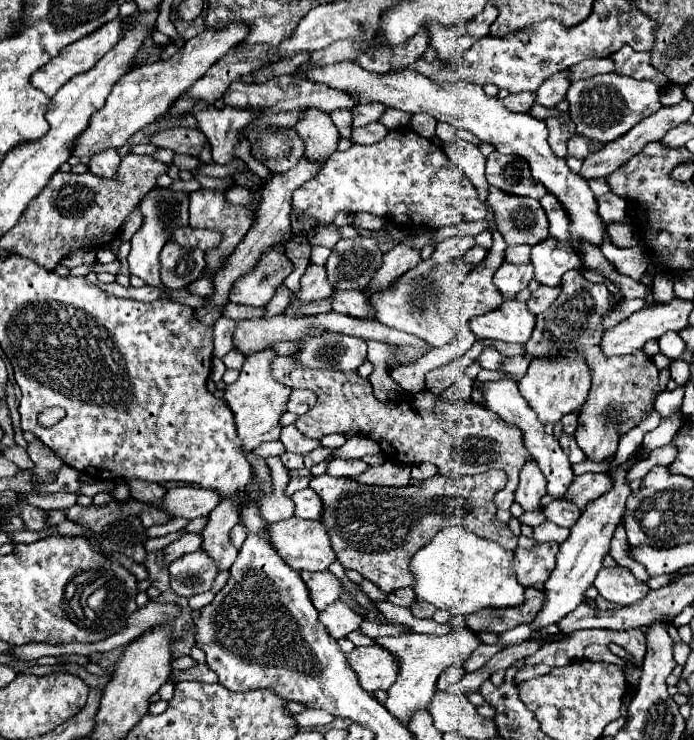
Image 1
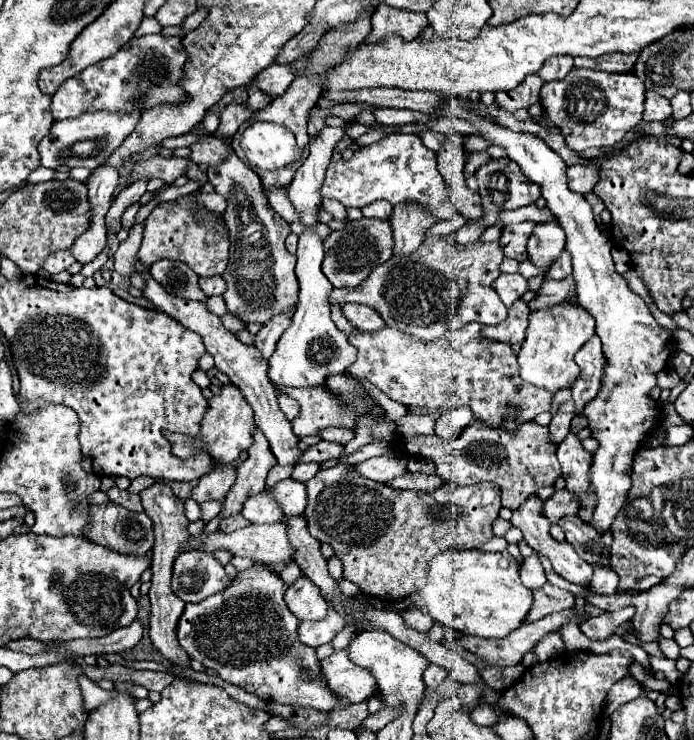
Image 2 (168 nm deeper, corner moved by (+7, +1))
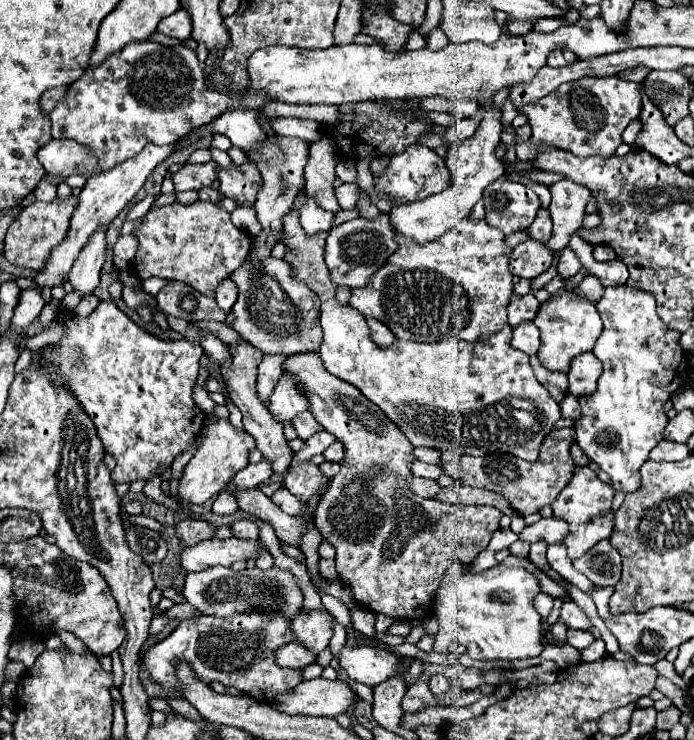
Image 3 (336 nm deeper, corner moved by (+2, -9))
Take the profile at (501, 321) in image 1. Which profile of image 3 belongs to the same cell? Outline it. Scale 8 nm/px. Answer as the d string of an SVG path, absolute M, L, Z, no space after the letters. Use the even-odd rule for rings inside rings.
M522 322L514 328L510 344L516 350L522 350L528 356L532 356L532 354L536 354L538 346L540 346L540 332L536 330L536 326L532 322Z

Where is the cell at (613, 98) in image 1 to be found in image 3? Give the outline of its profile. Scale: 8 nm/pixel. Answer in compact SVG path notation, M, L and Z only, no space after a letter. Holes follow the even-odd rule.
M616 76L580 78L562 84L536 104L520 110L532 124L532 138L550 146L570 150L576 156L612 156L622 144L624 128L642 112L640 84L620 80Z

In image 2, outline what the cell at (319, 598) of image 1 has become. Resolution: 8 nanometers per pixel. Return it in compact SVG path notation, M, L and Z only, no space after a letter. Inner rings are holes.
M305 576L287 588L285 602L299 620L323 620L327 616L327 602L319 588L315 588L315 584L311 584Z

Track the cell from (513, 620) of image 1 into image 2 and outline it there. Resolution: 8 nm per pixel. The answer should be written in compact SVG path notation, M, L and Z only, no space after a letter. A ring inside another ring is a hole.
M549 582L533 592L533 608L527 614L527 622L541 620L549 616L551 612L559 612L563 608L575 608L575 596L569 590L561 590L557 586L551 586Z

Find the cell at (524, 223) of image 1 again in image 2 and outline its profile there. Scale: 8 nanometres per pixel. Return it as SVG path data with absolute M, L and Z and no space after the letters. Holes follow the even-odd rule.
M523 222L519 226L509 226L503 230L499 244L507 258L515 258L517 262L527 260L527 240L531 230L535 228L535 222Z

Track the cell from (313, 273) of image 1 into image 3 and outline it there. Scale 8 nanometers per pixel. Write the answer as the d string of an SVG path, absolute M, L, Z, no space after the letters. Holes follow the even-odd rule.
M264 354L262 364L258 366L258 394L260 400L266 402L278 382L278 378L282 376L282 364L284 364L286 354Z

